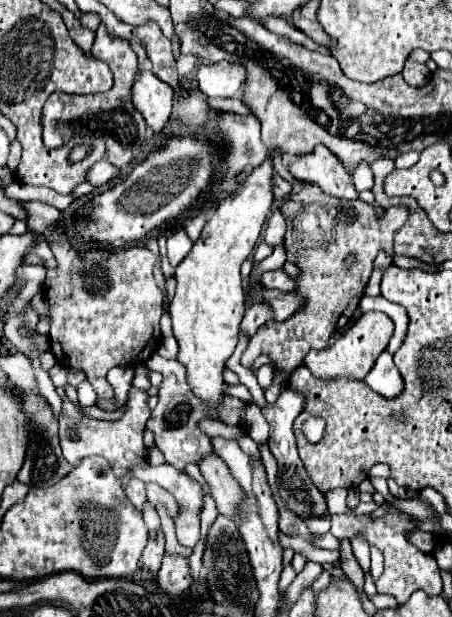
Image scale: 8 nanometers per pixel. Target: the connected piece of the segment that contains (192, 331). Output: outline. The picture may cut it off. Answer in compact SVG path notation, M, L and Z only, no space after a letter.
M275 149L269 157L253 169L253 173L237 187L235 193L225 197L205 223L201 237L193 243L189 255L175 269L177 291L171 299L173 335L179 341L177 359L187 367L187 381L193 393L211 407L217 417L217 405L223 397L223 369L237 345L239 323L245 315L245 291L241 285L239 267L253 253L261 239L263 225L273 205L273 157L281 151Z

